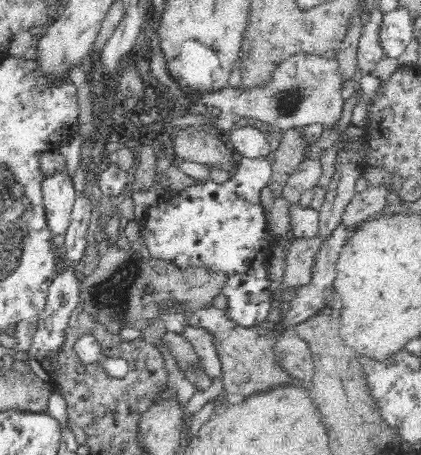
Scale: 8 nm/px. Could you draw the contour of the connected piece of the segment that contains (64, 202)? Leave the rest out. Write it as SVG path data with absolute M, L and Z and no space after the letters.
M66 168L43 180L44 216L50 234L65 234L71 221L71 212L78 193Z

